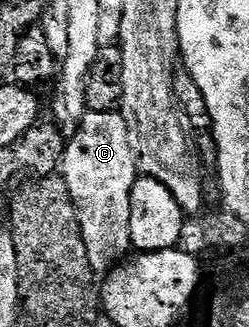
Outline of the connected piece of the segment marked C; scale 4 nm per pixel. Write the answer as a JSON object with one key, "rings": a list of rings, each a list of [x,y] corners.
{"rings":[[[118,110],[88,111],[76,127],[79,128],[75,136],[70,136],[67,152],[63,154],[61,178],[76,207],[89,265],[97,273],[107,273],[132,250],[129,213],[137,178],[135,154],[129,145],[129,129],[125,129],[125,121]]]}

